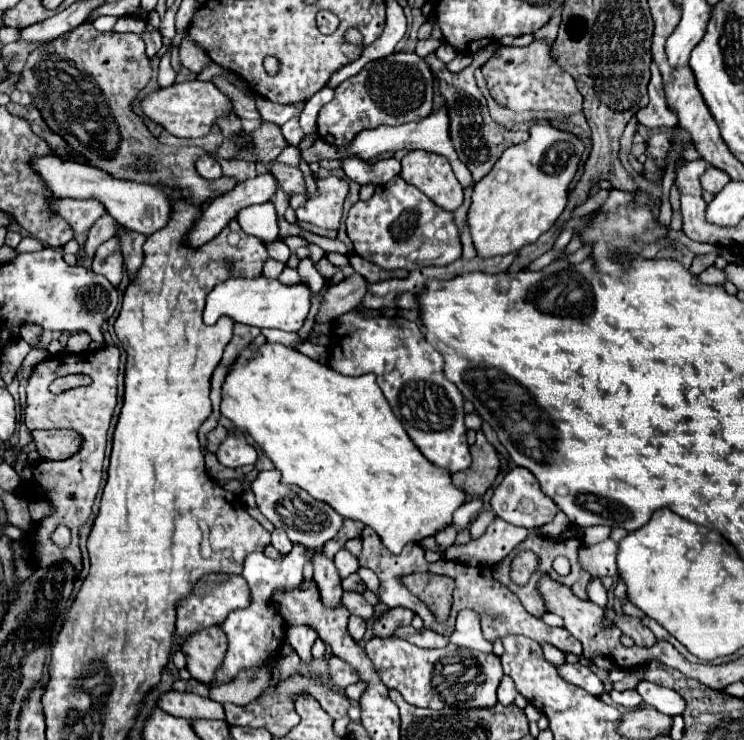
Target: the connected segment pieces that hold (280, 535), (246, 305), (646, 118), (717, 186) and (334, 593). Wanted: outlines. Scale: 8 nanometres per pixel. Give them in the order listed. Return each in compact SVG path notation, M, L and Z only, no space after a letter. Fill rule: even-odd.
M274 529L274 531L272 531L272 545L274 545L280 553L292 551L292 541L288 539L286 531L280 531L280 529Z
M230 277L224 283L218 283L208 295L206 295L206 307L204 307L204 323L214 325L220 317L230 317L236 323L252 325L258 329L280 329L296 333L308 311L310 311L310 297L312 291L306 285L294 285L286 287L276 279L258 277L258 279L242 279L242 277Z
M656 63L650 65L652 71L652 79L648 85L648 93L650 93L650 105L640 111L640 115L636 115L638 123L648 127L648 129L656 129L656 127L676 127L678 125L678 117L676 113L672 113L672 109L666 103L666 95L662 89L662 75L656 67Z
M708 167L704 171L704 175L700 177L700 183L702 183L702 189L704 191L710 191L710 193L718 193L726 183L728 183L728 175L716 167Z
M322 551L312 555L314 565L314 581L320 587L320 595L324 605L340 605L342 601L342 579L338 575L338 569L330 557L326 557Z

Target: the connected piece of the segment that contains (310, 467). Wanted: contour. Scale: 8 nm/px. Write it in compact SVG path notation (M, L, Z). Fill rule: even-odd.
M264 343L258 351L250 351L246 347L240 353L240 357L236 359L234 369L226 375L226 381L224 381L224 387L222 387L222 407L220 407L220 411L222 411L224 417L228 417L236 427L240 427L244 433L248 433L262 447L262 451L272 459L276 469L282 471L284 483L298 485L300 489L308 491L314 499L328 503L338 515L346 517L346 519L352 519L352 521L360 521L360 523L372 527L380 535L380 539L388 547L388 551L392 551L394 555L398 555L404 545L418 543L426 537L436 535L438 531L446 529L448 525L452 525L452 513L460 505L464 505L464 501L466 501L466 493L462 489L454 487L450 471L444 469L444 467L432 465L418 451L418 447L412 443L412 439L408 437L404 427L394 417L388 401L384 399L384 393L380 391L380 387L376 383L376 375L372 375L372 373L366 373L362 377L346 377L346 375L340 375L338 371L332 371L328 365L320 365L318 361L302 355L300 351L294 351L294 349L290 349L286 345L278 345L278 343Z

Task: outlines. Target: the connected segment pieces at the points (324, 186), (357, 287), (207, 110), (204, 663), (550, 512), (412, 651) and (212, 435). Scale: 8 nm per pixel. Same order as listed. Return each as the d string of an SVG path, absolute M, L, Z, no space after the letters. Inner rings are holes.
M316 177L316 191L306 195L306 203L296 209L296 217L324 229L338 229L348 189L346 179Z
M352 273L344 281L332 285L322 297L316 323L330 323L336 317L360 307L364 291L366 291L366 279L358 273Z
M200 79L174 83L166 89L156 89L140 101L140 107L142 107L144 117L162 125L174 137L182 137L182 139L198 139L198 137L208 135L208 131L212 129L212 125L216 123L220 115L232 113L230 99L222 95L214 83L200 81Z
M208 627L204 631L198 631L182 647L182 653L188 659L186 669L196 681L212 685L214 681L212 677L222 667L226 649L228 649L228 639L226 633L220 631L220 627Z
M514 467L504 475L504 479L494 489L494 495L490 499L490 507L500 519L504 519L512 525L530 527L530 529L550 523L558 513L556 503L540 489L540 483L536 481L536 477L524 467Z
M396 635L372 637L364 651L370 657L380 681L388 689L400 691L400 695L414 707L492 709L498 703L496 689L504 671L496 655L486 655L474 649L458 649L456 655L446 657L446 649L420 649Z
M216 425L208 435L206 435L206 451L208 453L216 453L220 443L226 439L226 431L222 425Z

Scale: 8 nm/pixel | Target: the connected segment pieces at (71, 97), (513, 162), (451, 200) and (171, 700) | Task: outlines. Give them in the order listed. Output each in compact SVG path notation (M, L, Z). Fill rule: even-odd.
M80 25L30 53L18 89L34 95L48 127L64 137L88 165L98 167L116 179L140 183L160 183L170 189L190 187L194 205L216 199L236 183L228 177L214 181L200 179L192 165L192 155L202 155L200 147L162 145L132 111L132 101L150 81L150 59L144 53L144 41L134 33L100 33L94 27Z
M530 125L528 141L508 147L492 171L474 185L468 223L478 255L508 255L546 233L566 207L568 185L578 171L582 153L584 141L576 135L550 125ZM552 143L554 155L558 155L554 157L554 165L550 161Z
M410 151L402 159L400 177L418 187L438 207L456 211L464 201L464 191L446 157L426 151Z
M168 691L160 697L158 707L162 711L168 711L174 717L182 717L188 721L196 719L226 719L224 707L208 697L192 695L192 693L178 693Z

